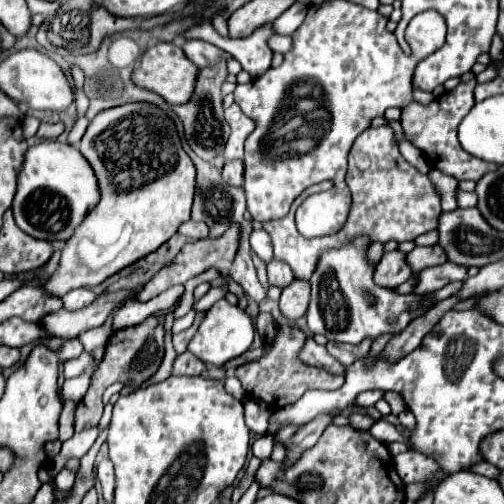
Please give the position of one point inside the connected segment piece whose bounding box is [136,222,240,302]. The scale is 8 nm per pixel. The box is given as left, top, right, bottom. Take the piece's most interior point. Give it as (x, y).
(196, 257)

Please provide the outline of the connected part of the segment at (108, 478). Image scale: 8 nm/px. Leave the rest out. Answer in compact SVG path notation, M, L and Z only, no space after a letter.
M108 458L102 460L98 464L98 468L96 468L96 474L98 474L98 482L102 484L104 498L110 502L112 494L114 494L114 470L112 470L112 462Z

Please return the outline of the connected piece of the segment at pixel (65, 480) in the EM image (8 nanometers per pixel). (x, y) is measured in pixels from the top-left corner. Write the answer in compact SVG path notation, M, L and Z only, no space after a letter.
M64 468L64 470L62 470L58 476L56 476L54 484L56 484L56 488L58 488L60 492L66 492L68 488L72 488L72 484L74 484L74 478L76 478L76 472L72 472L72 470Z

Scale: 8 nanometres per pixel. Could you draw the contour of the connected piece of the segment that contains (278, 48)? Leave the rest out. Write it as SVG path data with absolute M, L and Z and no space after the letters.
M274 34L270 40L268 40L270 48L274 52L280 52L280 54L286 54L288 50L292 50L292 38L290 36L280 36L280 34Z

